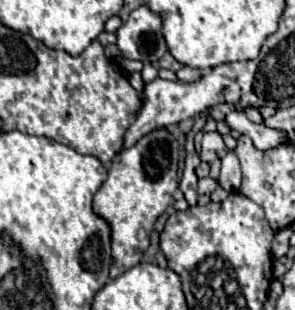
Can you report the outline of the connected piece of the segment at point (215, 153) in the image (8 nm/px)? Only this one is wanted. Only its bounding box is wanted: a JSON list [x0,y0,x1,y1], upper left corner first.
[201,133,227,163]

